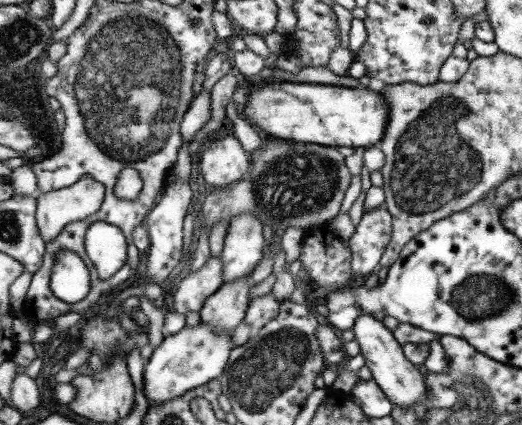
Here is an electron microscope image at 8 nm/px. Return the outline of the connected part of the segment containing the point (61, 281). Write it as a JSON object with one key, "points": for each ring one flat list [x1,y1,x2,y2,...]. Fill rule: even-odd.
{"points":[[71,250,59,252,51,276,53,294,65,304,77,304,89,296,91,286,91,272,85,260]]}

